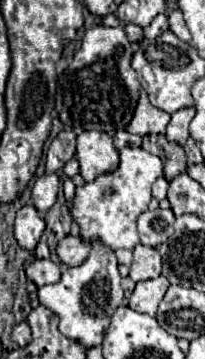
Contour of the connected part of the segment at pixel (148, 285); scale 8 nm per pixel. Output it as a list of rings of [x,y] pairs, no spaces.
[[[158,276],[154,280],[144,280],[136,284],[136,290],[130,298],[130,308],[136,312],[144,312],[150,316],[156,316],[158,304],[164,298],[166,290],[168,290],[168,280],[164,276]]]

